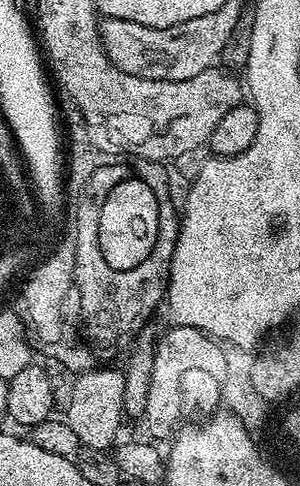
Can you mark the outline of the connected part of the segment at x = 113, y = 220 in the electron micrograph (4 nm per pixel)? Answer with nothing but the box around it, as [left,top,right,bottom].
[98,176,159,269]

